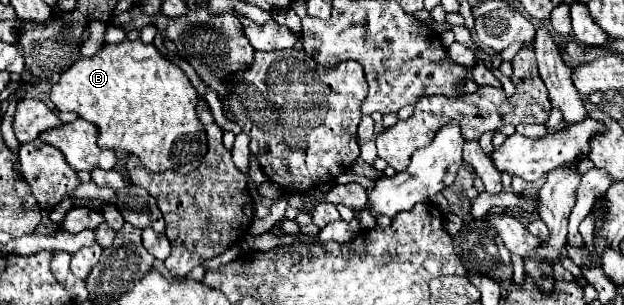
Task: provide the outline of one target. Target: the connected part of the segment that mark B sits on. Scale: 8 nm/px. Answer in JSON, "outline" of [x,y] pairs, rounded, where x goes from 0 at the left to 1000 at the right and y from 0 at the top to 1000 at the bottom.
{"outline":[[[199,128],[196,141],[167,148],[154,180],[125,193],[83,285],[80,325],[93,364],[115,364],[125,384],[151,403],[157,416],[157,482],[218,508],[240,561],[256,567],[272,554],[298,574],[321,541],[333,495],[327,410],[317,397],[311,357],[311,331],[317,331],[314,292],[285,213],[276,213],[247,148],[231,148],[224,128]]]}

